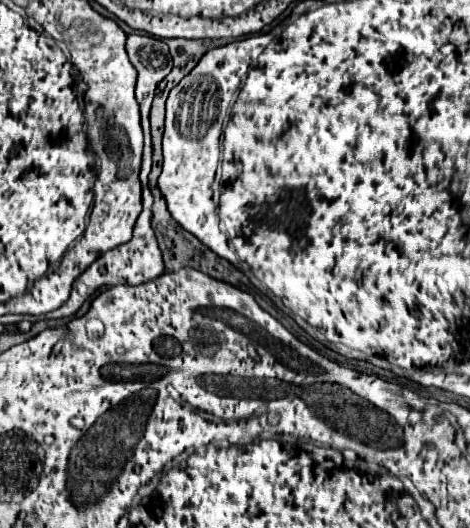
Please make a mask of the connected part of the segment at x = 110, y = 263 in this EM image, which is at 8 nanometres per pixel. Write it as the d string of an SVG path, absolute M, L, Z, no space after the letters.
M145 185L143 187L143 211L135 223L135 233L133 233L133 239L127 243L127 245L119 245L115 249L111 249L109 253L103 253L95 265L91 265L87 271L81 273L81 277L75 281L73 285L73 291L71 291L71 297L65 305L61 305L59 309L43 315L43 319L61 319L61 317L73 317L81 307L83 303L101 287L111 287L111 285L117 285L117 283L125 283L125 285L141 285L145 281L151 281L159 275L165 273L165 265L163 265L163 253L159 249L159 243L155 241L155 231L151 229L151 205L153 205L153 193L151 193L151 187Z

